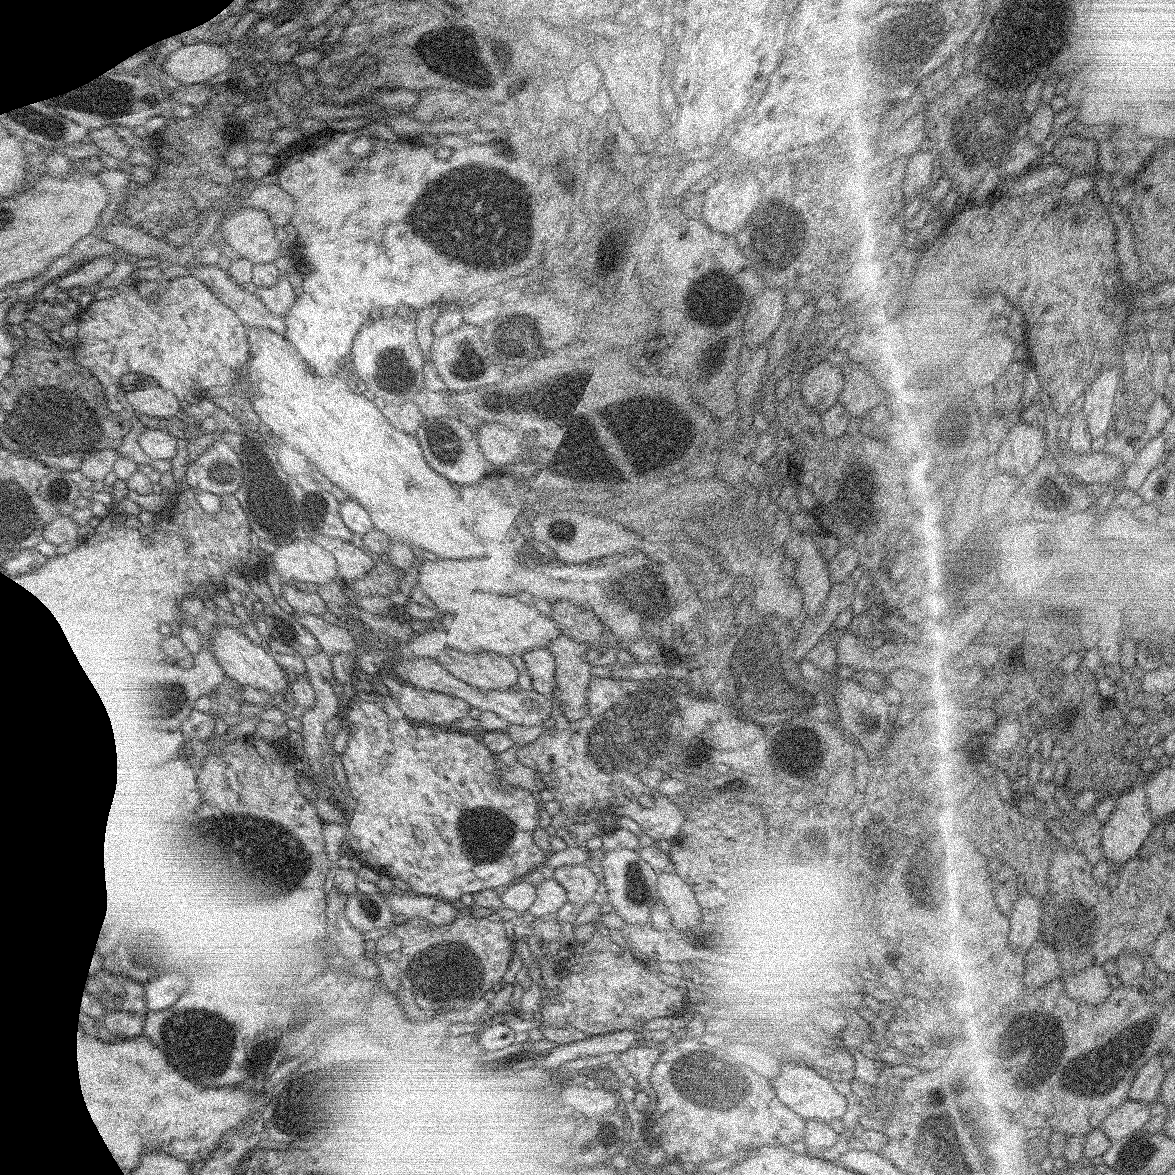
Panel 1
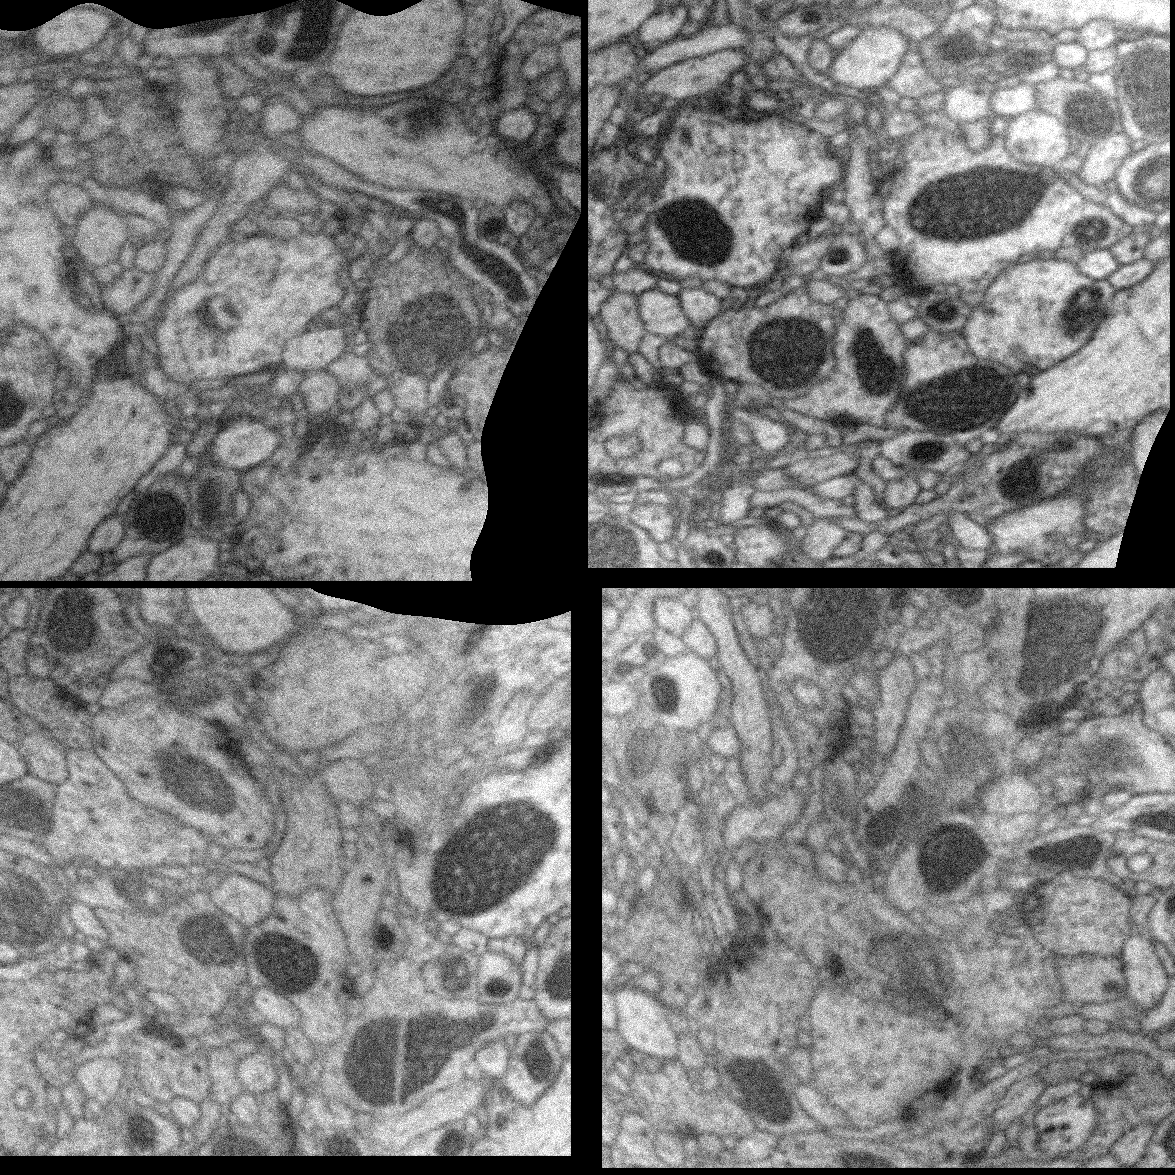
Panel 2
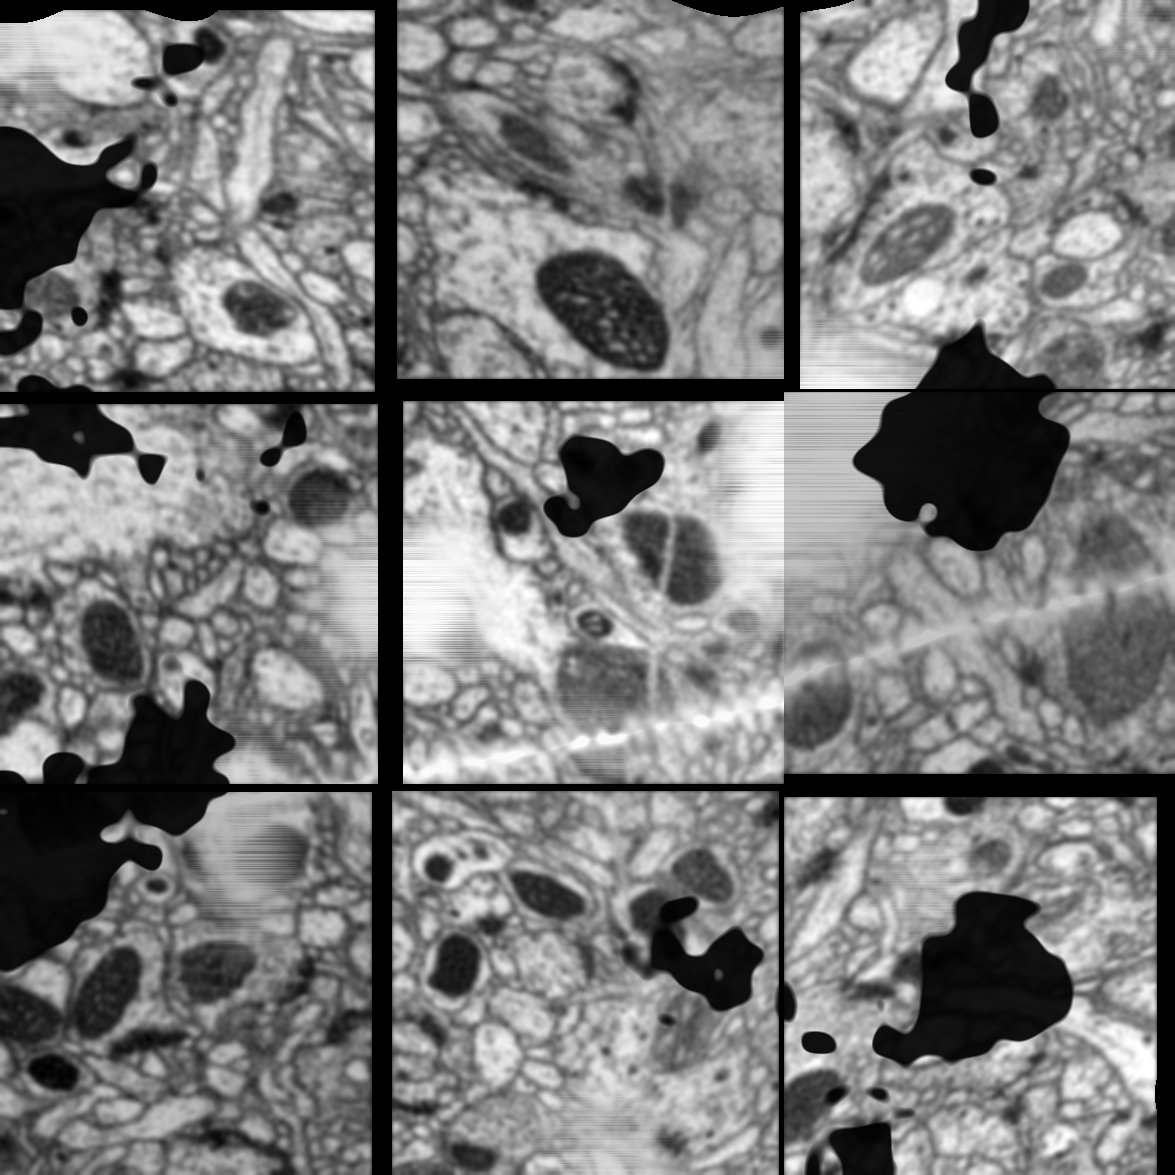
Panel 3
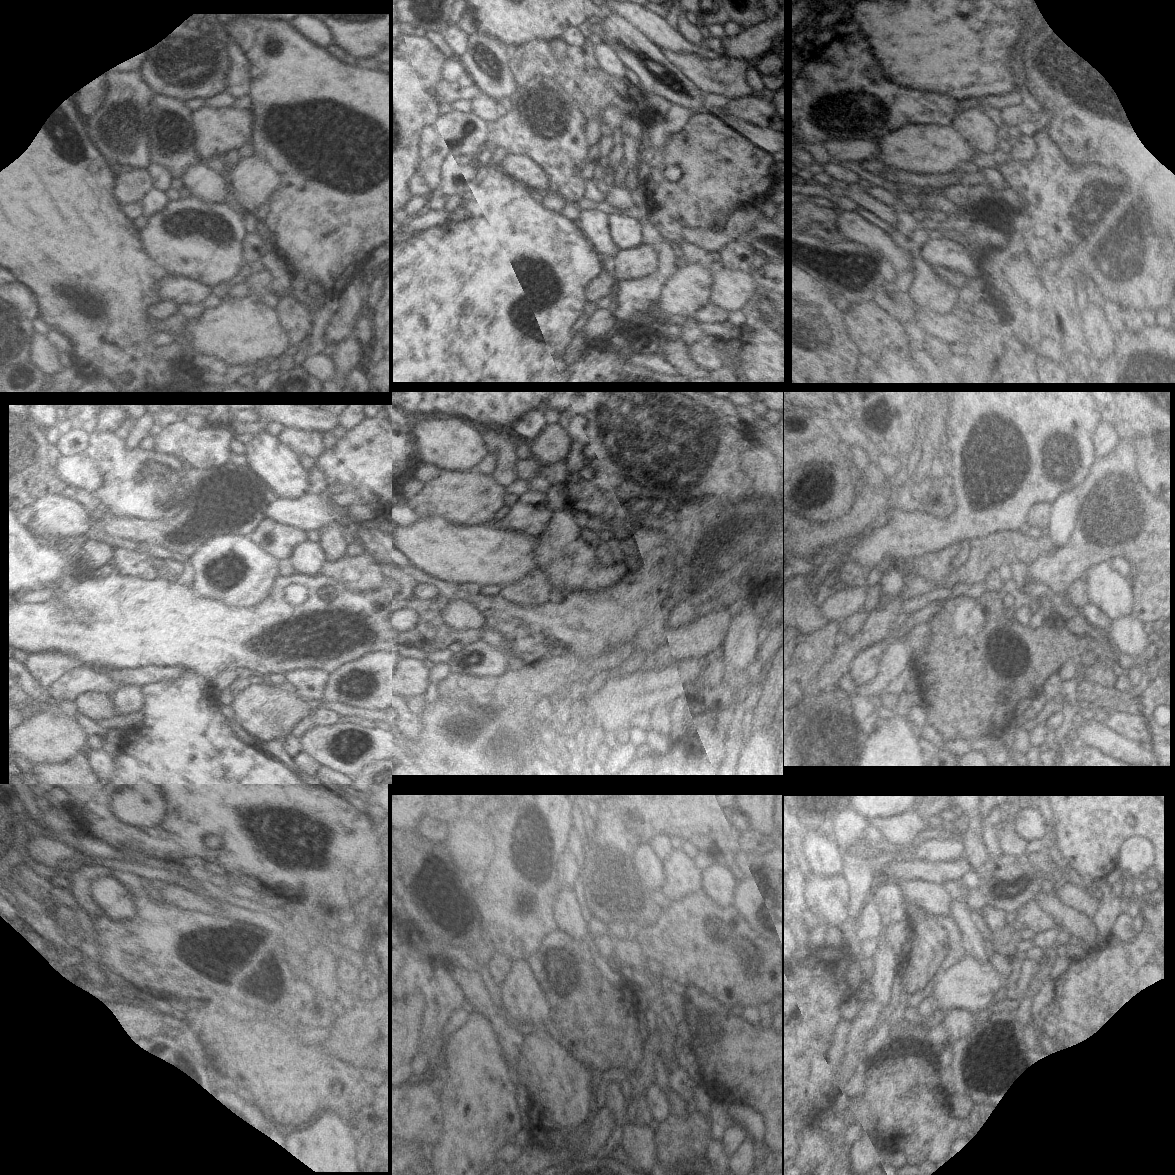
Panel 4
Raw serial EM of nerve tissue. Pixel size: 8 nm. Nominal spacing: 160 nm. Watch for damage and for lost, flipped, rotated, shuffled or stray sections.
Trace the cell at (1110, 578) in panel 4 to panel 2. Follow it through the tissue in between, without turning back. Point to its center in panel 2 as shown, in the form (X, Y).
(643, 1024)

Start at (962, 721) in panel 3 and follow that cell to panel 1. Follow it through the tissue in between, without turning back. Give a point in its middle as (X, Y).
(1024, 449)

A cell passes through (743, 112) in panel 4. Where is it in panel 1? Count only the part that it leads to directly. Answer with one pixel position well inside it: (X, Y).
(638, 1061)

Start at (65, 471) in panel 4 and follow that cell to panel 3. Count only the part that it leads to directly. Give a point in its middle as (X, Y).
(155, 357)

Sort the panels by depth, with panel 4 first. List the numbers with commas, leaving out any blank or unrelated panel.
4, 1, 2, 3

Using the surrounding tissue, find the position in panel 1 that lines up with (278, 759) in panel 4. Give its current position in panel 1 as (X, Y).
(416, 311)

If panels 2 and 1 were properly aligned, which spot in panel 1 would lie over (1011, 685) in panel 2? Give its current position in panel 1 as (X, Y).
(695, 625)

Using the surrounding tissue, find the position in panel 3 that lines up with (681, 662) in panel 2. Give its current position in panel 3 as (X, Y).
(976, 753)

